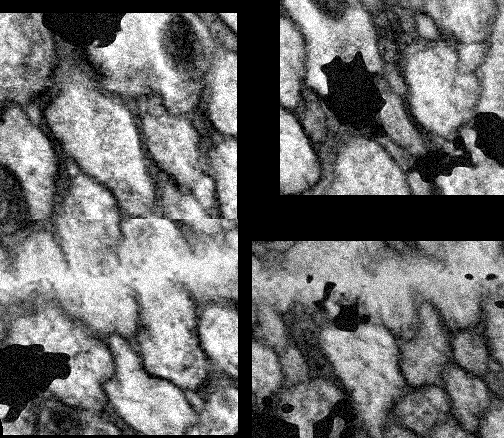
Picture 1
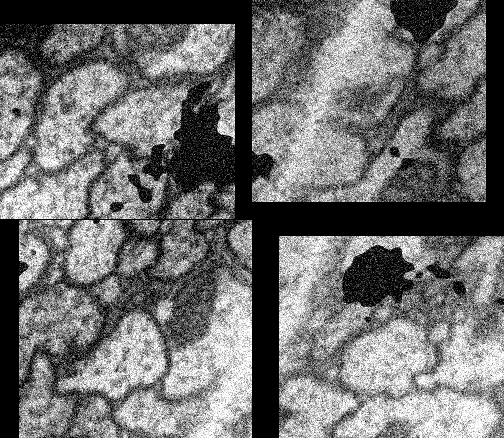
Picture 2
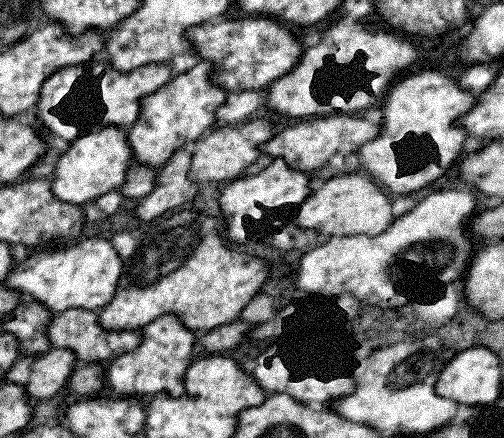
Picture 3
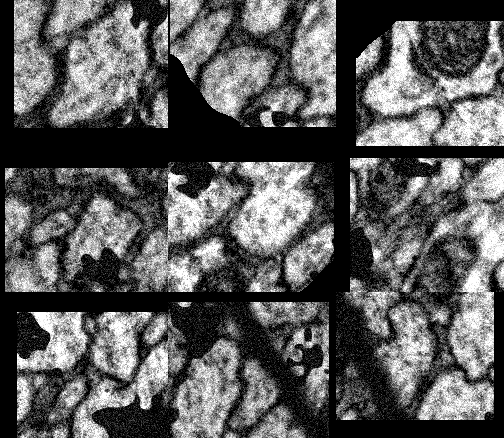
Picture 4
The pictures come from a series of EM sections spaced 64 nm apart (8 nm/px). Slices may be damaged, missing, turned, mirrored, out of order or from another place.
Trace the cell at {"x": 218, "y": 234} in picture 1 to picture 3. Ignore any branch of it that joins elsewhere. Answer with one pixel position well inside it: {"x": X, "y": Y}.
{"x": 229, "y": 151}

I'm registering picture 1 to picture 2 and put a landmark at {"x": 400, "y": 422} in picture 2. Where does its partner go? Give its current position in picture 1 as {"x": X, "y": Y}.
{"x": 501, "y": 86}

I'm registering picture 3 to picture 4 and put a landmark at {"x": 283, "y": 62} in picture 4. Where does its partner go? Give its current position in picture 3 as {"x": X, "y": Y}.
{"x": 471, "y": 152}

